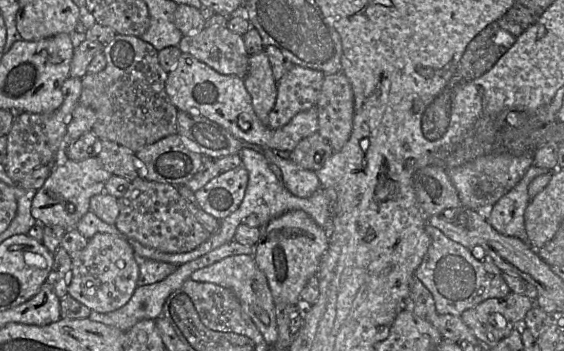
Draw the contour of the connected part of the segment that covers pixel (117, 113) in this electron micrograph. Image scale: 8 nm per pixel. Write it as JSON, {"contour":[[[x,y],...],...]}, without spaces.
{"contour":[[[116,34],[105,44],[106,67],[98,73],[87,73],[82,80],[79,103],[94,109],[97,120],[92,131],[100,140],[108,140],[129,148],[135,153],[158,140],[177,134],[178,109],[172,104],[166,92],[168,76],[159,63],[158,51],[154,46],[138,36]]]}

